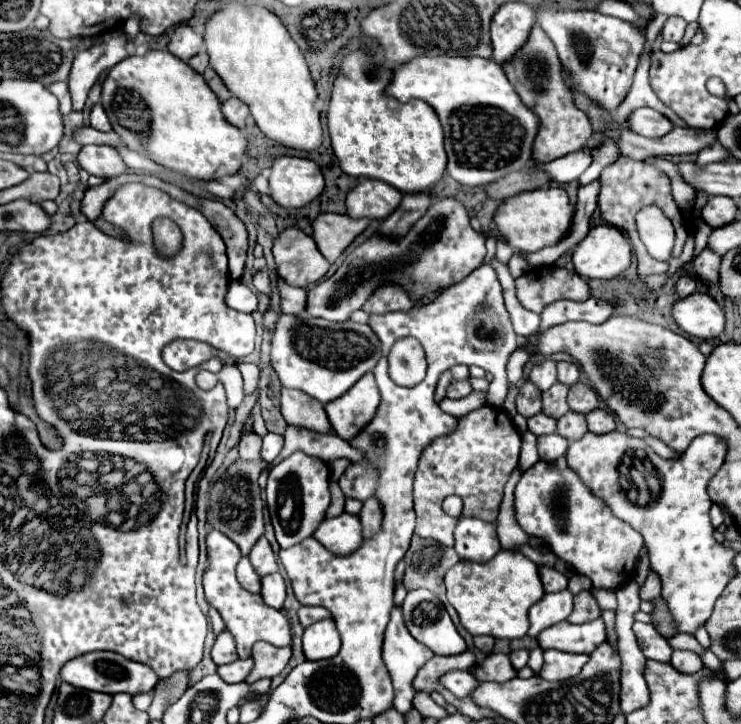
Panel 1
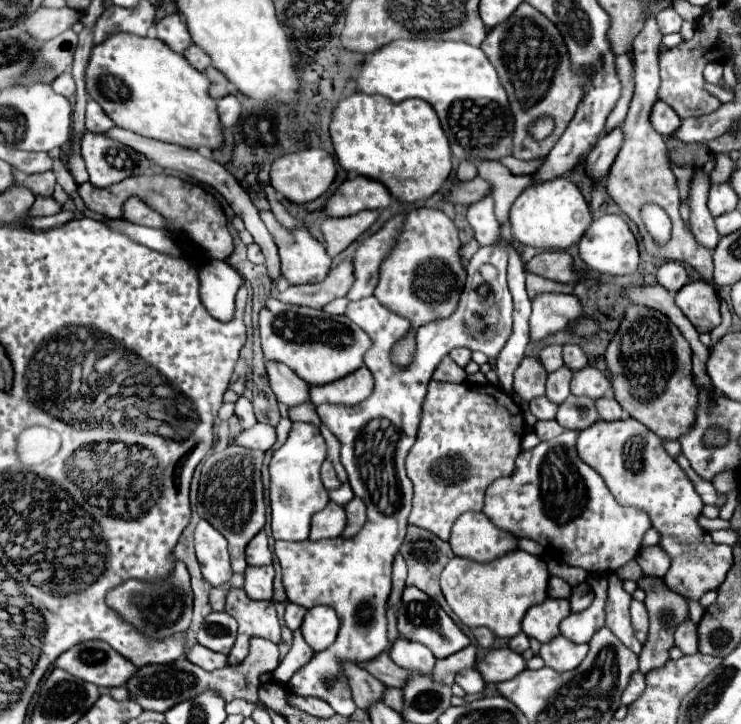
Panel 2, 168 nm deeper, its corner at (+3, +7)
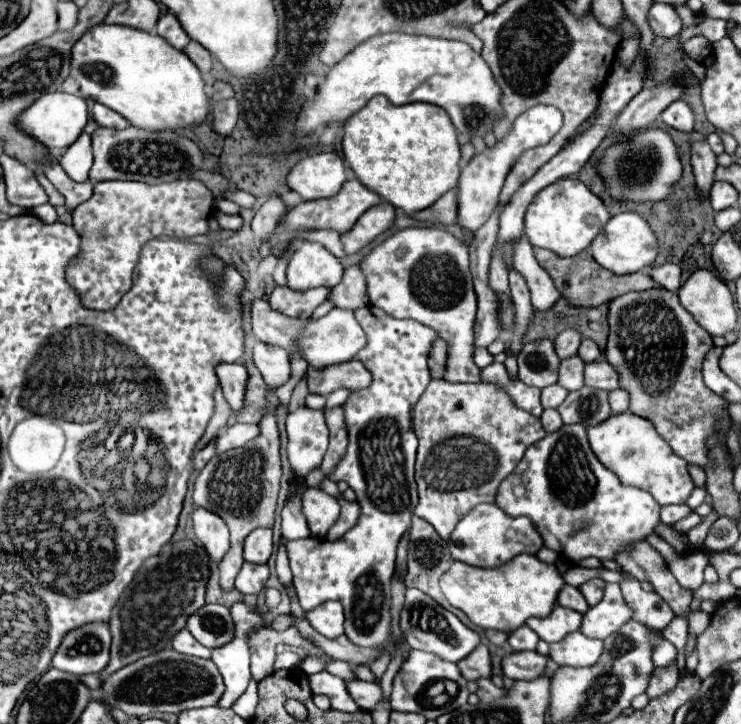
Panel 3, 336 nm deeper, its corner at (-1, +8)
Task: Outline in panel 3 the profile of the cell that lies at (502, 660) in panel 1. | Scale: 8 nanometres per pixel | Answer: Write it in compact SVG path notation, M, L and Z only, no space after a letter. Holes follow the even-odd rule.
M512 652L502 660L502 672L512 680L536 680L544 668L546 656L538 652Z

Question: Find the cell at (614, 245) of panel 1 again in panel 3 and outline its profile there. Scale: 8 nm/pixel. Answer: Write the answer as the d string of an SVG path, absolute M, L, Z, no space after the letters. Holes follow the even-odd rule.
M622 212L618 216L612 216L608 220L608 224L604 226L601 237L595 238L591 244L592 256L600 266L608 268L614 274L634 274L638 270L644 270L646 266L650 266L654 262L654 258L658 256L658 250L660 250L654 230L636 212ZM600 248L604 248L604 250L596 252Z

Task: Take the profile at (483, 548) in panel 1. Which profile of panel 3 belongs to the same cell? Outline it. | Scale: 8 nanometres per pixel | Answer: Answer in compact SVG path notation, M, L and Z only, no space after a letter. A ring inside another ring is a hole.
M480 504L468 516L460 520L460 524L452 532L452 544L450 554L454 560L482 566L482 568L496 568L506 562L510 562L518 554L538 554L538 550L544 546L542 536L538 534L536 526L530 522L530 518L520 516L512 518L504 510L500 510L496 504Z

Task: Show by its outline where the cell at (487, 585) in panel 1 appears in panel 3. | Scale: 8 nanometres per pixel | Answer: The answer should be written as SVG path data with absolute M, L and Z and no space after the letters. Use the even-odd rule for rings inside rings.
M516 556L512 564L502 564L498 568L482 568L454 560L450 570L440 578L440 588L454 608L462 610L476 626L484 630L502 630L506 634L514 632L530 616L548 616L564 584L556 566L536 556Z

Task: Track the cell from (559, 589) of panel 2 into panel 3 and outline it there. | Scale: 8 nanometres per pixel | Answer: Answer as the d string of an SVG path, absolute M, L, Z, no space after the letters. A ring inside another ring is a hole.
M564 586L564 588L562 588L562 592L560 592L560 596L558 596L558 604L564 606L564 608L570 608L570 610L576 610L576 612L580 612L580 614L584 614L584 612L590 608L590 606L586 604L584 596L580 594L580 590L574 588L574 586Z

